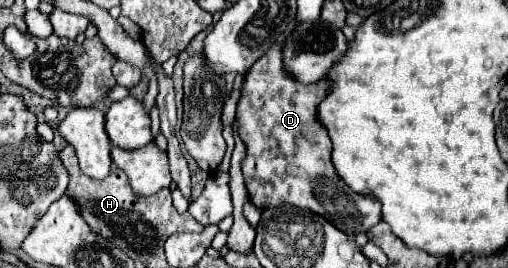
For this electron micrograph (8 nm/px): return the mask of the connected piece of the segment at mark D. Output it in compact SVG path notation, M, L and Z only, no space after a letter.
M282 45L270 47L270 51L246 71L238 101L238 133L248 149L242 173L250 201L256 207L290 203L298 209L310 209L322 215L346 235L356 237L358 233L368 233L370 227L382 221L380 203L350 191L330 161L332 143L326 129L316 119L316 107L326 93L326 79L302 85L286 75L282 69Z

